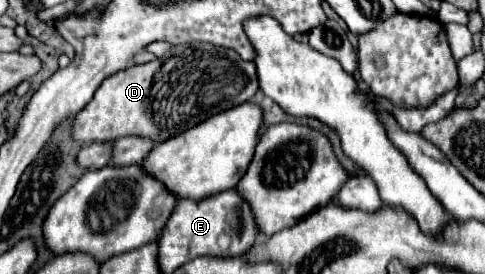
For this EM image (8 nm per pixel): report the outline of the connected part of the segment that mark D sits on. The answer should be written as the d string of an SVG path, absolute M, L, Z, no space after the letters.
M204 42L180 44L154 62L136 64L108 76L92 102L76 114L72 138L76 142L114 142L122 136L140 136L164 142L218 112L248 102L258 88L256 64L244 62L234 50Z

